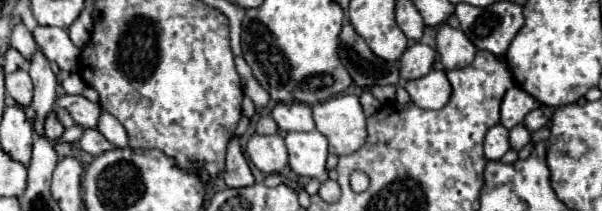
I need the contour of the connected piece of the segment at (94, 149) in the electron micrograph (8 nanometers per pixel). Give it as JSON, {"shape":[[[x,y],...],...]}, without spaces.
{"shape":[[[84,130],[84,134],[78,140],[78,144],[80,144],[80,148],[84,152],[88,152],[92,156],[98,156],[98,154],[102,154],[102,152],[112,148],[112,144],[98,130]]]}

